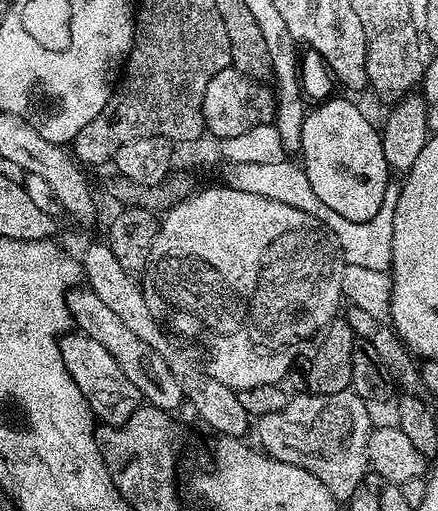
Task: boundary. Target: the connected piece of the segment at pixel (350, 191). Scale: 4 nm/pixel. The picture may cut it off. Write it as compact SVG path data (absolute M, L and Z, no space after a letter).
M332 96L308 109L307 119L303 121L301 128L301 165L308 174L309 182L313 186L313 192L317 192L318 199L324 204L329 204L329 208L333 208L338 215L345 216L346 220L371 220L381 208L389 179L382 138L380 127L375 127L347 98Z

